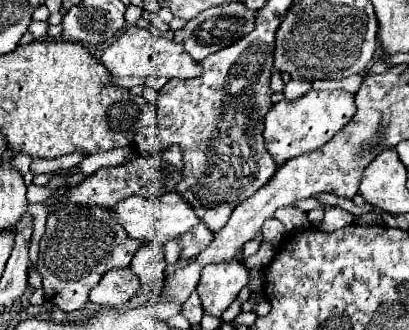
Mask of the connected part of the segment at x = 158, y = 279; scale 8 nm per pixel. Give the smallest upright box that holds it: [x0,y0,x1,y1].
[116,243,166,311]

